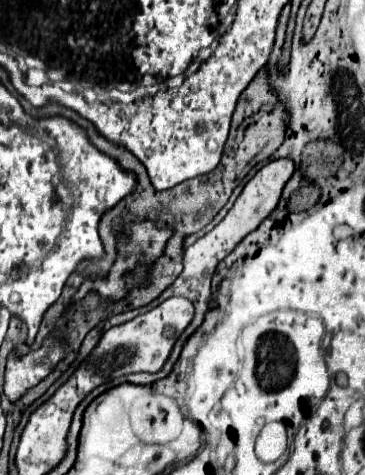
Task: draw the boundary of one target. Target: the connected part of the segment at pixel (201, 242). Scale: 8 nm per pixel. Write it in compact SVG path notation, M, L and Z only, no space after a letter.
M274 159L274 161L266 163L266 165L246 183L246 187L242 189L240 197L236 199L236 203L234 203L234 207L228 211L228 215L226 215L210 233L206 233L204 237L200 237L196 243L192 243L192 245L186 249L186 253L184 253L184 271L182 271L180 277L164 291L164 295L160 295L158 299L154 299L152 303L148 303L148 305L144 305L144 307L140 307L140 309L124 311L124 313L120 313L120 315L116 315L116 317L110 317L110 319L106 319L102 325L104 325L104 327L110 327L110 325L106 325L106 323L120 325L120 323L124 323L124 321L134 319L134 317L140 315L140 313L146 313L146 311L158 307L162 301L166 301L166 299L172 297L172 295L182 295L182 297L190 299L190 301L194 303L194 307L196 307L194 321L192 321L190 327L184 331L184 337L190 337L190 335L202 325L204 315L206 315L206 311L208 311L208 303L210 303L210 279L212 279L212 275L214 275L214 271L216 271L216 265L218 265L228 253L232 253L234 247L236 247L250 231L254 231L254 229L276 209L276 205L278 205L278 201L280 201L280 195L282 195L282 189L284 189L284 185L288 183L288 179L294 175L294 169L296 169L296 167L294 167L294 161L292 161L292 159Z

